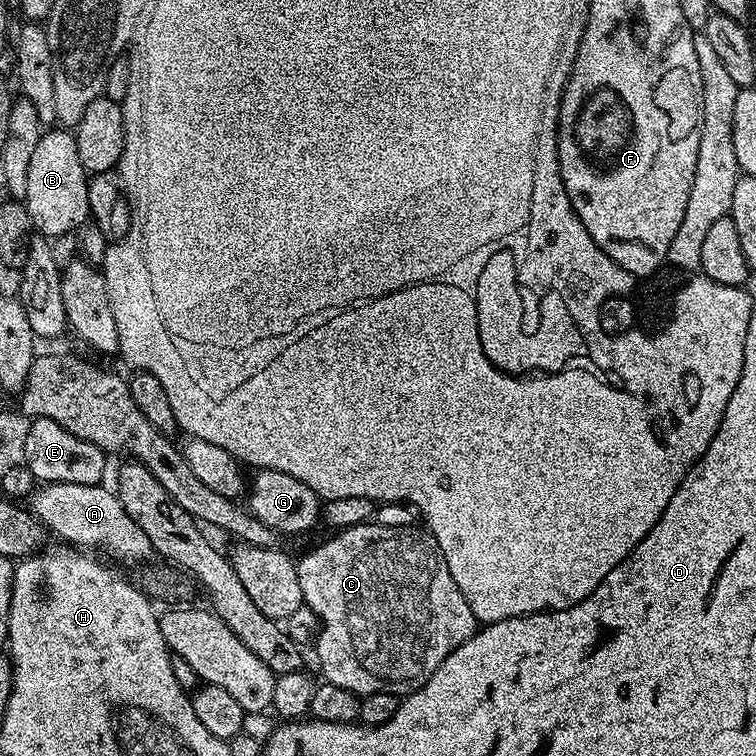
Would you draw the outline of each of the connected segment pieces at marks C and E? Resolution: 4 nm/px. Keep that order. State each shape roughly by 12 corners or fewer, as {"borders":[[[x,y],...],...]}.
{"borders":[[[431,532],[299,557],[321,677],[417,692],[478,631]],[[35,417],[24,464],[44,484],[100,484],[106,454]]]}

